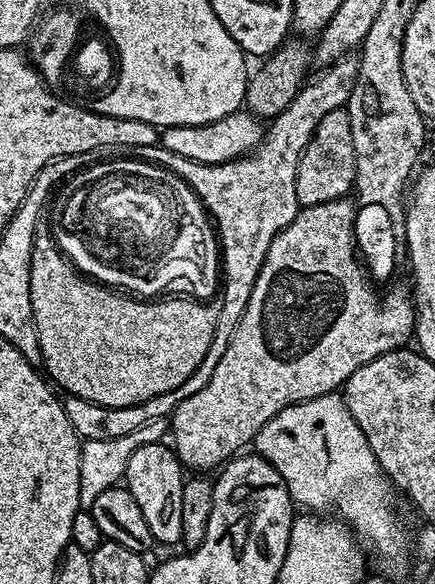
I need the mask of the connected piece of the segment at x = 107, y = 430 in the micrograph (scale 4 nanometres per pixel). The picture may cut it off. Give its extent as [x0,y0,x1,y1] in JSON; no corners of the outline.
[64,56,359,442]

